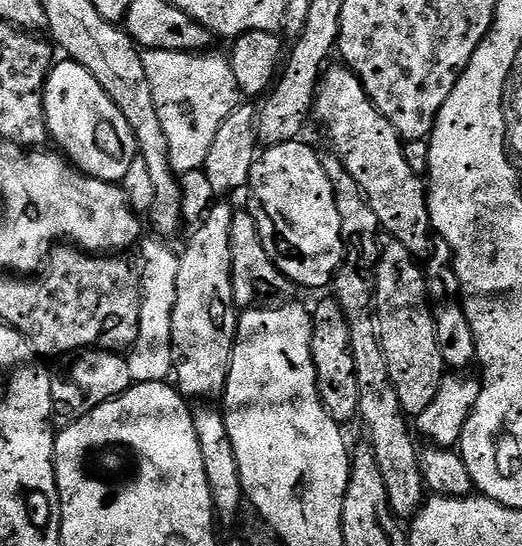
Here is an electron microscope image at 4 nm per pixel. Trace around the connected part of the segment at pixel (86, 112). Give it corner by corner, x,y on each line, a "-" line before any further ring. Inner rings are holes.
67,59
53,64
44,84
44,118
49,138
61,145
63,156
80,172
103,181
123,182
138,155
134,131
130,131
126,115
114,107
110,95
102,91
98,79
86,67

